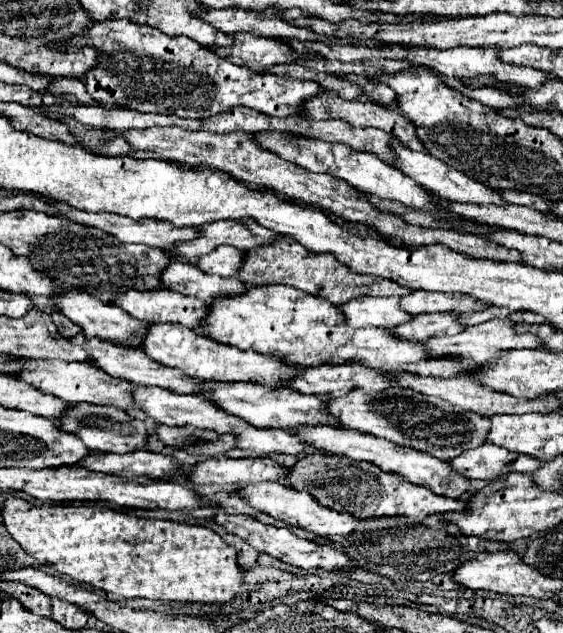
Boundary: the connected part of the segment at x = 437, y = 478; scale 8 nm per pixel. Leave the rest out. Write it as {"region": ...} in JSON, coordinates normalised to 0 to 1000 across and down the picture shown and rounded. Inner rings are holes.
{"region":[[[547,671],[544,678],[529,678],[529,684],[536,684],[536,690],[544,690],[544,697],[551,697],[554,703],[565,703],[565,709],[572,709],[579,716],[611,719],[611,722],[622,722],[629,728],[664,731],[679,744],[714,750],[721,760],[760,769],[774,782],[789,782],[789,785],[799,785],[799,788],[817,788],[835,769],[835,760],[824,750],[817,750],[796,728],[782,728],[774,722],[764,722],[760,716],[750,716],[750,712],[739,712],[739,709],[728,709],[728,706],[700,703],[700,700],[693,700],[686,694],[675,694],[675,690],[636,684],[629,678],[607,678],[607,675],[597,678],[597,675],[572,675],[572,671],[561,671],[561,675]]]}

